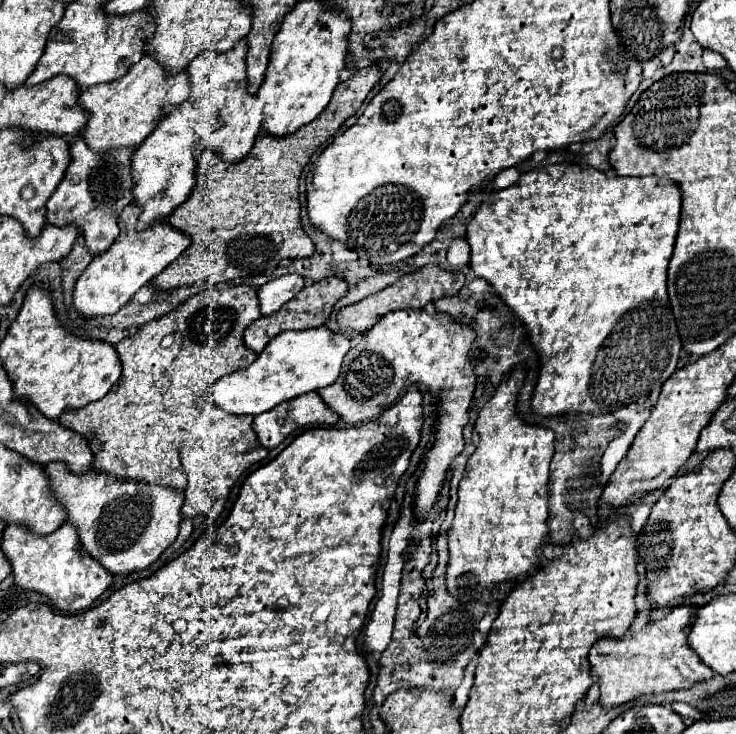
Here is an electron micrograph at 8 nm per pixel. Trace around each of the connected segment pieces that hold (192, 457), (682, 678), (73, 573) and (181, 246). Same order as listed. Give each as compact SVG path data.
M215 384L211 388L211 396L213 396L213 402L209 402L203 410L199 410L199 414L195 418L191 418L187 423L189 436L187 442L179 448L179 452L181 452L181 464L185 466L187 480L189 480L187 482L187 488L185 488L185 502L183 502L181 512L185 516L189 516L189 518L195 518L195 516L211 516L211 518L217 518L223 512L223 508L225 508L225 502L227 502L229 492L235 486L235 482L253 464L265 460L267 454L269 454L269 450L259 444L259 440L257 440L257 436L253 432L253 420L255 416L241 416L251 414L231 414L231 412L223 412L219 408L219 404L215 402Z
M681 604L673 608L659 622L647 624L639 632L629 632L621 640L603 636L589 652L591 672L601 682L599 704L603 708L615 708L643 694L663 694L669 690L689 688L699 680L711 678L715 672L703 664L703 660L687 644L687 636L697 616L695 604Z
M63 522L63 526L49 536L33 534L21 524L9 524L4 530L1 548L13 566L15 584L47 594L53 606L63 612L73 614L87 610L113 582L113 574L83 550L79 534L71 522Z
M127 204L119 216L119 228L121 234L119 238L99 256L91 260L87 270L79 276L73 292L73 302L75 308L85 314L85 316L105 316L105 314L115 314L121 306L125 306L131 296L145 284L151 282L167 264L171 264L189 244L191 238L177 230L171 228L167 220L155 222L151 228L145 228L143 232L137 232L137 218L141 214L141 208L137 204Z

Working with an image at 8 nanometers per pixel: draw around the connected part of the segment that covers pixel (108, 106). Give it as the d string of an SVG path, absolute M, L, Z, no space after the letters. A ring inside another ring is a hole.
M145 54L135 68L109 84L95 84L79 96L79 104L89 112L89 122L81 136L93 150L113 150L119 146L139 146L163 116L165 104L181 104L191 94L187 72L167 74L163 66Z

